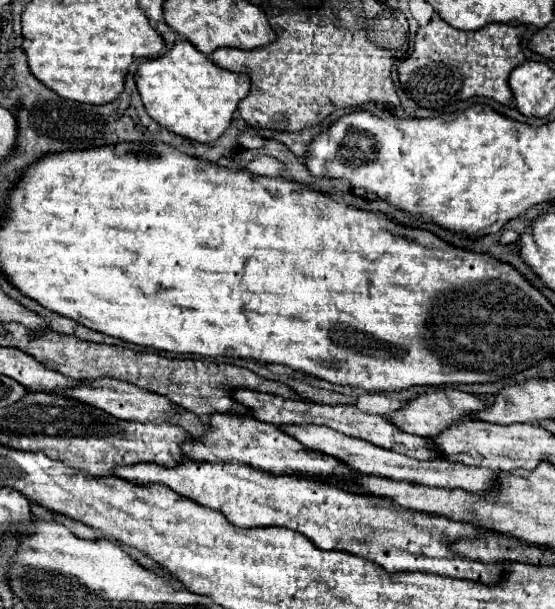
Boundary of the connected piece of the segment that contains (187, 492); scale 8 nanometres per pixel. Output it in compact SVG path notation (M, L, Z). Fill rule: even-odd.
M184 460L176 468L166 468L160 464L132 464L128 468L116 468L116 476L136 482L136 484L150 484L160 482L168 484L172 490L180 492L182 496L224 512L224 516L240 526L240 528L254 528L254 526L284 526L292 528L304 536L308 536L318 548L322 550L344 550L354 556L364 556L366 560L376 560L384 570L388 572L432 572L440 576L452 576L452 578L464 578L474 580L482 584L496 584L500 580L500 568L494 564L482 564L472 562L468 558L460 558L448 550L448 544L460 536L472 536L476 530L472 524L466 522L452 522L448 518L428 518L424 514L416 512L402 512L402 508L378 508L370 504L368 500L350 494L340 488L320 488L318 484L302 478L292 476L268 476L264 472L258 472L242 462L202 462L202 460Z

